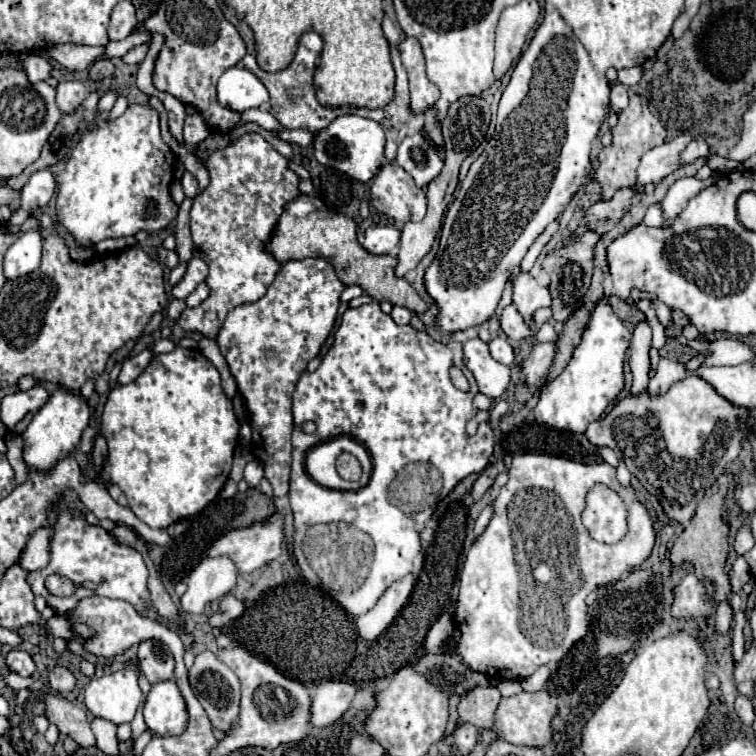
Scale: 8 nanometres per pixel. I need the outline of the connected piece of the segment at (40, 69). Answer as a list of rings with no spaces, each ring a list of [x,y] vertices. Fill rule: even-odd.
[[[27,51],[21,55],[21,61],[23,61],[23,69],[25,69],[31,83],[39,83],[39,81],[45,81],[49,77],[51,65],[43,55]]]

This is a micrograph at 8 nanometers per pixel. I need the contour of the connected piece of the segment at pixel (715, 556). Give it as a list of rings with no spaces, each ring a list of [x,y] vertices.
[[[723,473],[713,483],[713,487],[699,501],[693,519],[689,521],[689,525],[683,529],[683,533],[677,537],[673,549],[669,551],[673,565],[679,565],[679,563],[691,565],[697,575],[715,581],[715,599],[717,601],[727,599],[727,595],[731,591],[729,577],[725,575],[725,569],[723,567],[725,567],[725,559],[727,559],[727,553],[729,553],[729,521],[725,519],[725,515],[727,515],[725,495],[727,495],[733,479],[735,479],[733,473]]]

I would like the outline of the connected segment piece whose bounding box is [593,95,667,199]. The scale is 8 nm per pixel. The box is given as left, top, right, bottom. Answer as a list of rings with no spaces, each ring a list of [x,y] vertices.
[[[631,95],[629,107],[619,113],[619,121],[611,129],[611,133],[613,133],[613,141],[611,145],[603,147],[603,151],[599,153],[599,167],[595,169],[595,175],[593,175],[593,181],[601,185],[601,199],[611,199],[621,187],[635,187],[637,167],[641,157],[649,149],[665,143],[665,137],[667,137],[663,123],[649,111],[647,103],[639,95]]]

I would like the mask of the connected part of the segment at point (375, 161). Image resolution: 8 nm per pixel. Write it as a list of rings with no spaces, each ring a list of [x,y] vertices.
[[[343,115],[343,117],[337,117],[327,129],[315,135],[313,149],[319,163],[339,169],[361,183],[367,183],[377,173],[377,167],[381,167],[383,163],[385,133],[383,133],[383,127],[373,119],[365,119],[359,115]]]

